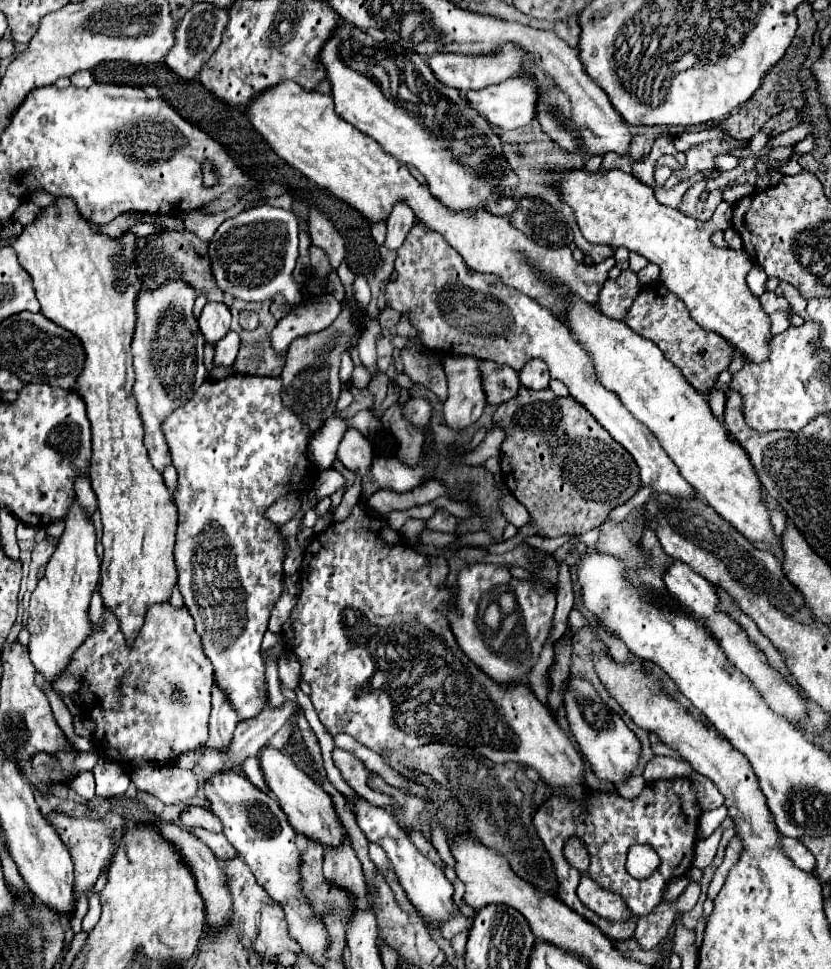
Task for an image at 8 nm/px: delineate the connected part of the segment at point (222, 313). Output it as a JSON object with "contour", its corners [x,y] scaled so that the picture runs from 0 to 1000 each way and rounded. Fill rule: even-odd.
{"contour":[[[258,311],[248,313],[238,329],[241,342],[245,344],[248,352],[260,354],[267,346],[272,346],[277,340],[277,329],[279,329],[279,323],[272,313],[258,313]]]}

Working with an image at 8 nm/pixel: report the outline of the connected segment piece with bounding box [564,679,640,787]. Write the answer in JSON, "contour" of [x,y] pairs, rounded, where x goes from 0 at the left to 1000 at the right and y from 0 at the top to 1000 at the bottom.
{"contour":[[[703,701],[684,703],[679,728],[681,728],[681,742],[686,746],[686,752],[693,761],[693,767],[698,769],[700,779],[708,783],[715,800],[722,806],[734,808],[739,812],[751,810],[770,785],[770,765],[765,756],[748,744],[748,740],[741,734],[736,734],[724,723],[717,711]]]}

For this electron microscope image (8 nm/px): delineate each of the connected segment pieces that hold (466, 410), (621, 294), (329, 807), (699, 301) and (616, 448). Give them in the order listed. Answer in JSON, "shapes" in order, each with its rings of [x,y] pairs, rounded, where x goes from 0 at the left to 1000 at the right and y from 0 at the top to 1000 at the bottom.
{"shapes":[[[[537,368],[534,383],[539,389],[539,412],[534,416],[534,430],[542,441],[561,441],[575,434],[585,420],[585,408],[580,401],[578,370],[573,368]]],[[[753,278],[746,282],[746,286],[732,288],[727,292],[727,298],[722,298],[720,302],[720,319],[732,327],[746,331],[753,325],[751,321],[756,321],[768,300],[770,300],[770,290],[765,282],[761,278]]],[[[315,771],[313,773],[313,794],[318,800],[318,806],[325,814],[325,818],[335,825],[339,837],[344,839],[349,851],[361,860],[378,868],[385,868],[390,872],[407,872],[412,868],[412,853],[407,853],[407,841],[402,837],[402,829],[392,816],[387,816],[385,810],[380,810],[373,802],[368,802],[366,796],[361,796],[351,781],[342,775],[335,775],[332,771]]],[[[686,174],[657,179],[664,183],[662,191],[671,197],[674,205],[688,214],[693,230],[710,251],[753,255],[775,263],[782,271],[794,273],[794,290],[826,313],[833,329],[842,337],[878,350],[878,354],[898,364],[903,373],[912,375],[927,368],[927,325],[917,319],[915,307],[905,304],[898,292],[900,280],[907,273],[903,263],[898,259],[866,257],[854,248],[860,238],[881,235],[881,216],[886,209],[869,207],[857,226],[845,230],[821,222],[816,216],[797,212],[787,203],[785,193],[773,191],[761,179],[746,174],[720,174],[715,179]]],[[[626,399],[626,404],[623,404],[621,410],[616,410],[614,414],[604,416],[597,422],[594,437],[599,437],[602,441],[606,441],[609,447],[611,447],[611,453],[604,459],[604,470],[602,470],[604,472],[604,492],[606,492],[606,498],[611,498],[611,505],[616,507],[616,511],[635,525],[635,529],[640,534],[640,542],[635,542],[635,550],[638,552],[650,550],[650,552],[657,552],[657,554],[676,554],[676,552],[696,554],[696,552],[700,552],[700,550],[720,544],[729,536],[729,531],[732,531],[734,525],[739,525],[741,521],[756,519],[763,513],[763,509],[770,505],[770,492],[768,492],[768,480],[765,480],[765,476],[758,472],[758,467],[748,459],[744,459],[744,455],[739,455],[734,451],[734,447],[724,439],[720,439],[720,434],[715,434],[715,430],[710,426],[705,426],[703,418],[696,418],[696,414],[691,414],[686,408],[684,410],[671,410],[662,401],[640,404],[640,401]]]]}

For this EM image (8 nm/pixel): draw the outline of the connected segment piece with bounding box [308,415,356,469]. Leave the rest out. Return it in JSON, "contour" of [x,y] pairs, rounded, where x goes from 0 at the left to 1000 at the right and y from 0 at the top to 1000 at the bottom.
{"contour":[[[407,428],[395,430],[387,437],[387,443],[375,451],[371,465],[383,484],[395,484],[400,480],[400,476],[404,474],[404,463],[421,441],[428,441],[428,432],[412,432]]]}

